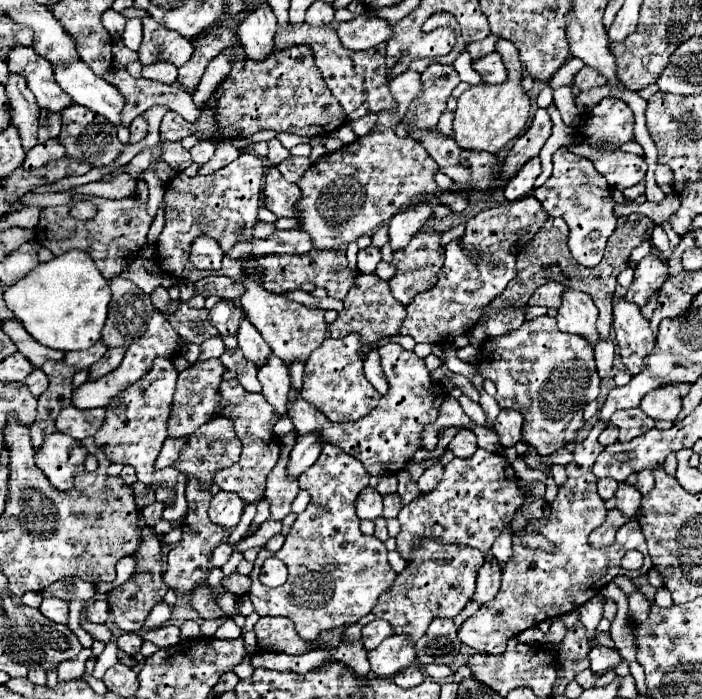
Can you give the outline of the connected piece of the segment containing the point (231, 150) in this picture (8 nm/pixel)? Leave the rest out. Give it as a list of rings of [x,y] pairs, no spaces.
[[[228,142],[218,144],[214,156],[212,156],[204,166],[200,166],[200,174],[212,174],[214,170],[220,170],[220,168],[228,166],[238,154],[240,154],[240,150],[234,148],[234,146],[228,144]]]

